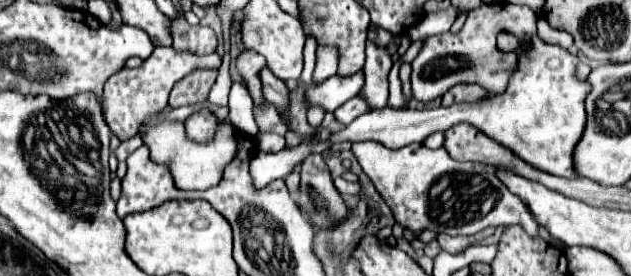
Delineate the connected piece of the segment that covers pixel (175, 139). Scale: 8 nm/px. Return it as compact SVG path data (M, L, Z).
M160 121L156 127L150 127L150 129L144 129L144 125L142 125L140 131L144 133L144 143L150 147L152 161L166 163L172 171L176 187L180 187L180 189L208 189L208 187L214 187L222 177L222 169L236 155L236 141L234 141L236 127L234 125L220 127L216 131L214 141L204 143L204 145L196 145L194 141L186 139L182 121Z

